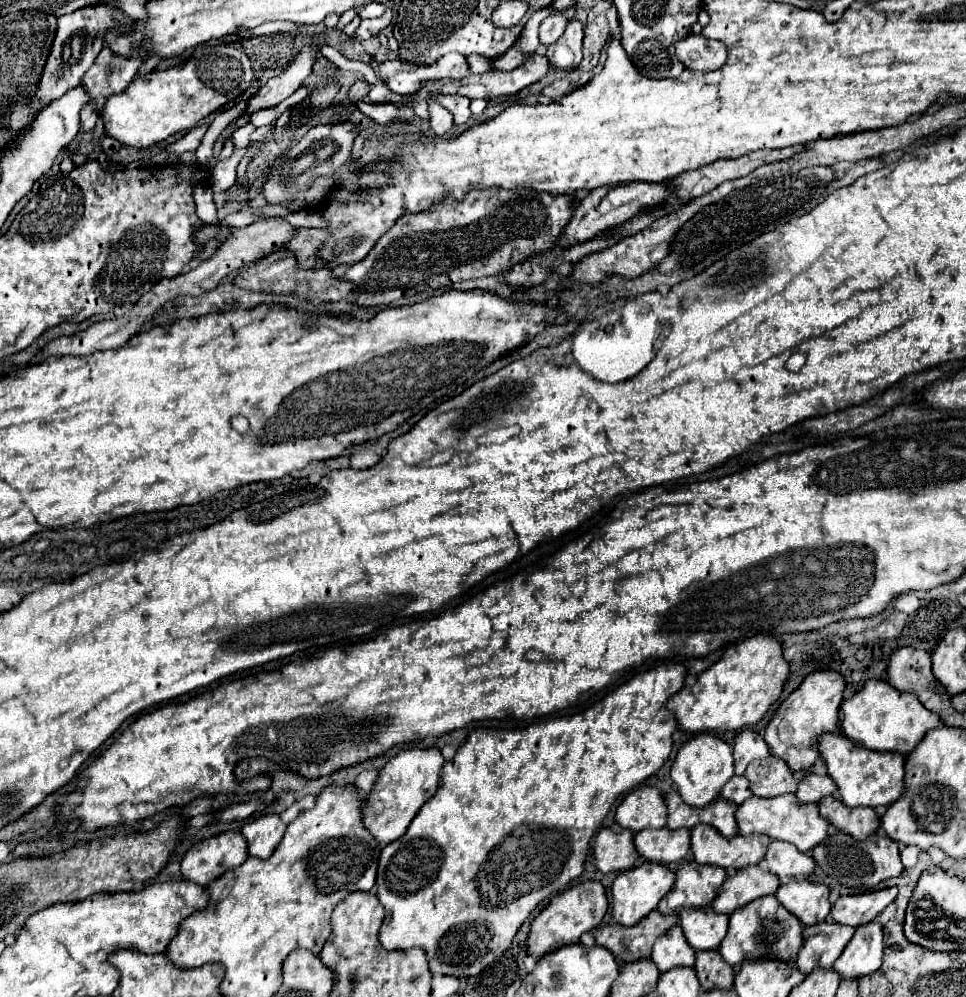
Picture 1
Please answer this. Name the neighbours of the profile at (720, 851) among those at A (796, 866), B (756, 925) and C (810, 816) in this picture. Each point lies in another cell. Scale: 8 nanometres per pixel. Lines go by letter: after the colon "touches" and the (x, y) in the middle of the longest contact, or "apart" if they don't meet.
A: touches (766, 851)
B: apart
C: touches (756, 833)

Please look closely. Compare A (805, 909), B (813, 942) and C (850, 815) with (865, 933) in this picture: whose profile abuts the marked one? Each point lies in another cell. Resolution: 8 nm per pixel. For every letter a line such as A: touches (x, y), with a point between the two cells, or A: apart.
A: apart
B: touches (843, 948)
C: apart

